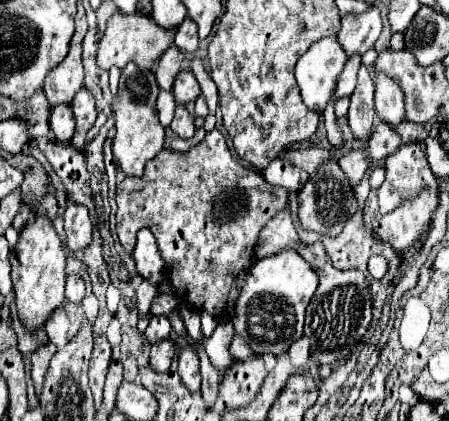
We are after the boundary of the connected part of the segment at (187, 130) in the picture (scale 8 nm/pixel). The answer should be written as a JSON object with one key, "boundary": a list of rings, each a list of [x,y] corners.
{"boundary":[[[176,106],[174,112],[174,120],[170,124],[172,132],[182,138],[182,140],[192,140],[196,134],[196,126],[194,126],[194,116],[184,108],[184,106]]]}

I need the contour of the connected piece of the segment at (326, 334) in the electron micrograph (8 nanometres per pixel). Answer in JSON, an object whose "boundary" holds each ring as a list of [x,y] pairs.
{"boundary":[[[320,242],[312,246],[302,246],[298,248],[298,252],[320,278],[318,290],[306,310],[304,336],[310,340],[310,354],[318,360],[318,364],[328,364],[330,368],[336,368],[342,358],[348,360],[352,356],[352,350],[362,342],[372,322],[372,296],[368,292],[370,284],[358,270],[336,270]]]}

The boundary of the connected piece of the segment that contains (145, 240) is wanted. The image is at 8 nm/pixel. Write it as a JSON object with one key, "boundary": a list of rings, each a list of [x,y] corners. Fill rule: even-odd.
{"boundary":[[[148,228],[138,232],[138,242],[132,256],[136,260],[138,276],[142,276],[154,286],[164,282],[164,260],[160,258],[160,252],[156,248],[156,238]]]}

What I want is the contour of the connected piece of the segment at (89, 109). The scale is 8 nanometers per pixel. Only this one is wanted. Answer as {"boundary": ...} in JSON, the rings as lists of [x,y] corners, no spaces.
{"boundary":[[[80,90],[80,94],[76,94],[76,98],[72,100],[72,112],[74,112],[74,120],[76,120],[76,132],[84,130],[88,132],[94,126],[96,120],[96,108],[92,102],[92,94],[88,94],[88,90]]]}

